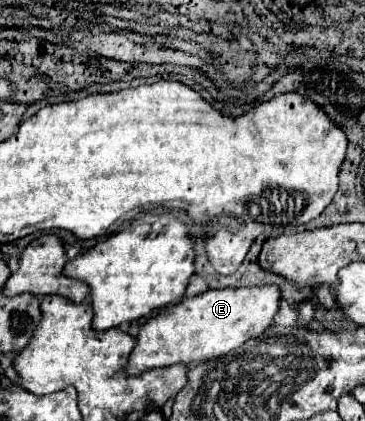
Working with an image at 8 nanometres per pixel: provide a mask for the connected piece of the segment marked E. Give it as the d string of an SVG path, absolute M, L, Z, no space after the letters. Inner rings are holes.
M260 285L260 287L238 287L238 289L208 289L202 295L182 299L180 303L162 309L156 317L148 319L138 335L136 335L136 345L130 353L128 365L126 365L126 375L140 375L148 369L158 369L158 367L170 367L170 365L188 365L188 363L202 363L216 359L242 343L246 343L252 337L260 337L272 323L272 317L278 311L280 303L280 291L276 285Z

